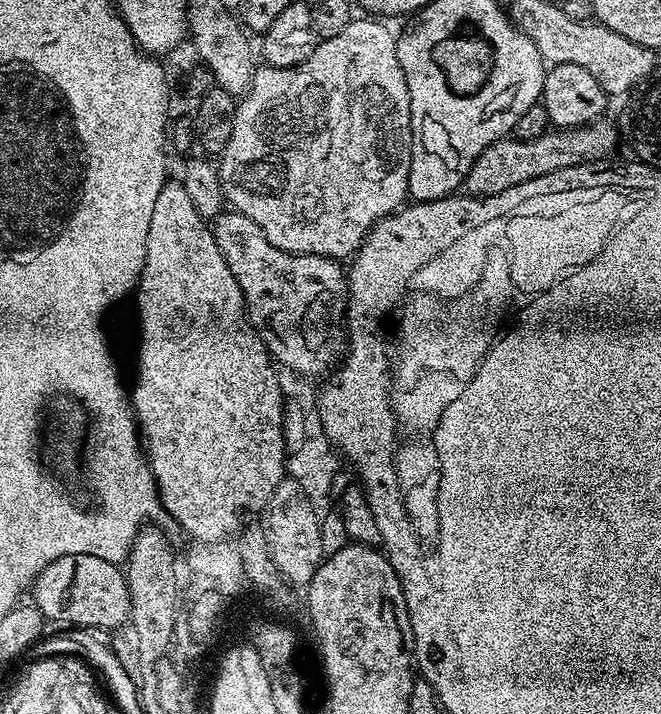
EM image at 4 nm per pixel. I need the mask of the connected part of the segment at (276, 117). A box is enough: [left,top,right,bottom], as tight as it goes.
[218,18,413,261]

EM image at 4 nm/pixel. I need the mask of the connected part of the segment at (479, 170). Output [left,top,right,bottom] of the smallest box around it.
[463,118,618,196]

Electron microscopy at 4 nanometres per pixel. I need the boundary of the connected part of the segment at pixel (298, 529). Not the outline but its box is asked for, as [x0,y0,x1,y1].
[271,476,324,586]

